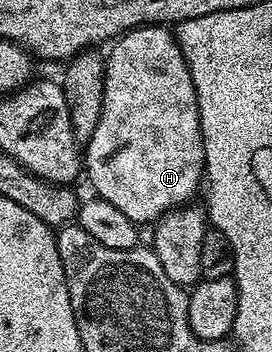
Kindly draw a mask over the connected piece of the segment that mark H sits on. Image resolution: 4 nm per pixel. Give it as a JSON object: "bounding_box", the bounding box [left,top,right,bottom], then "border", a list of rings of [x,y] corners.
{"bounding_box":[84,24,206,224],"border":[[[147,24],[138,26],[135,30],[129,30],[127,34],[122,35],[109,47],[110,55],[105,55],[104,61],[106,71],[104,72],[104,104],[100,108],[100,120],[96,124],[96,132],[84,143],[84,174],[90,177],[90,186],[95,195],[108,204],[120,208],[128,220],[135,224],[153,224],[158,221],[162,215],[170,210],[175,210],[177,206],[187,205],[194,193],[199,193],[200,187],[204,182],[204,171],[206,168],[206,157],[204,156],[204,140],[202,139],[202,125],[200,124],[200,112],[198,111],[198,101],[196,100],[196,88],[192,84],[192,76],[188,72],[188,64],[184,60],[184,52],[178,46],[177,37],[170,34],[165,25]]]}

